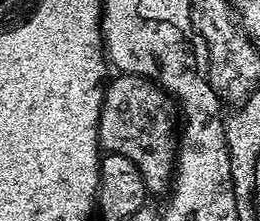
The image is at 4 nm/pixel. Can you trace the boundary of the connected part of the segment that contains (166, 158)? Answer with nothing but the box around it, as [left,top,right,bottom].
[99,74,177,197]

